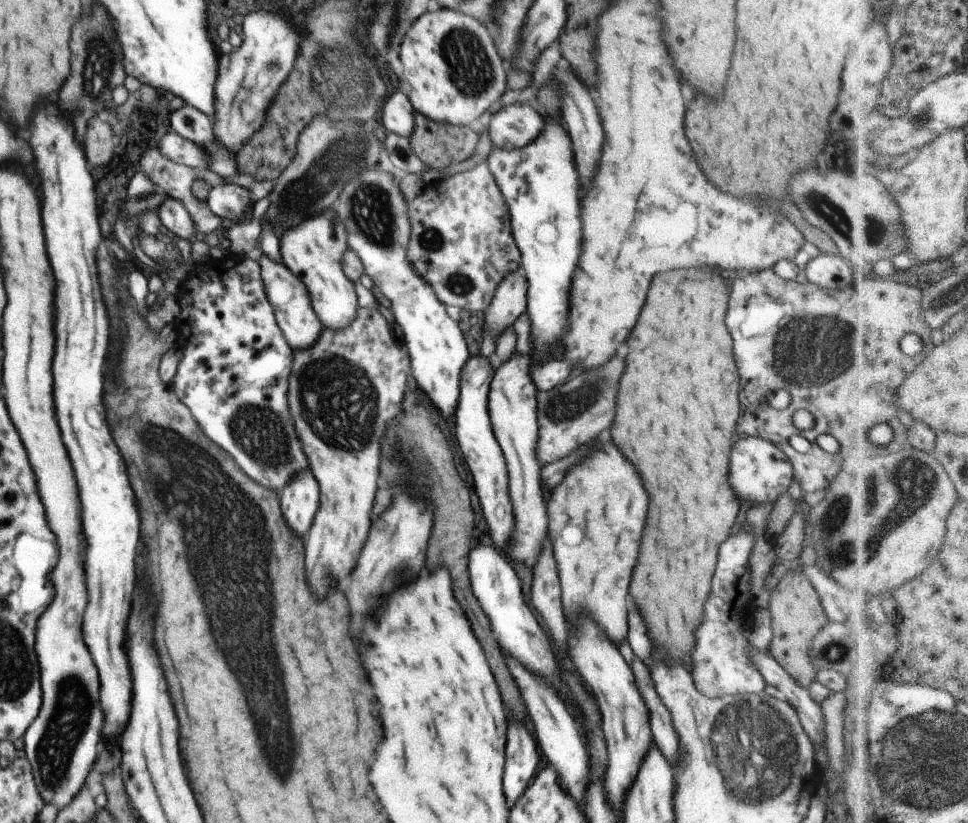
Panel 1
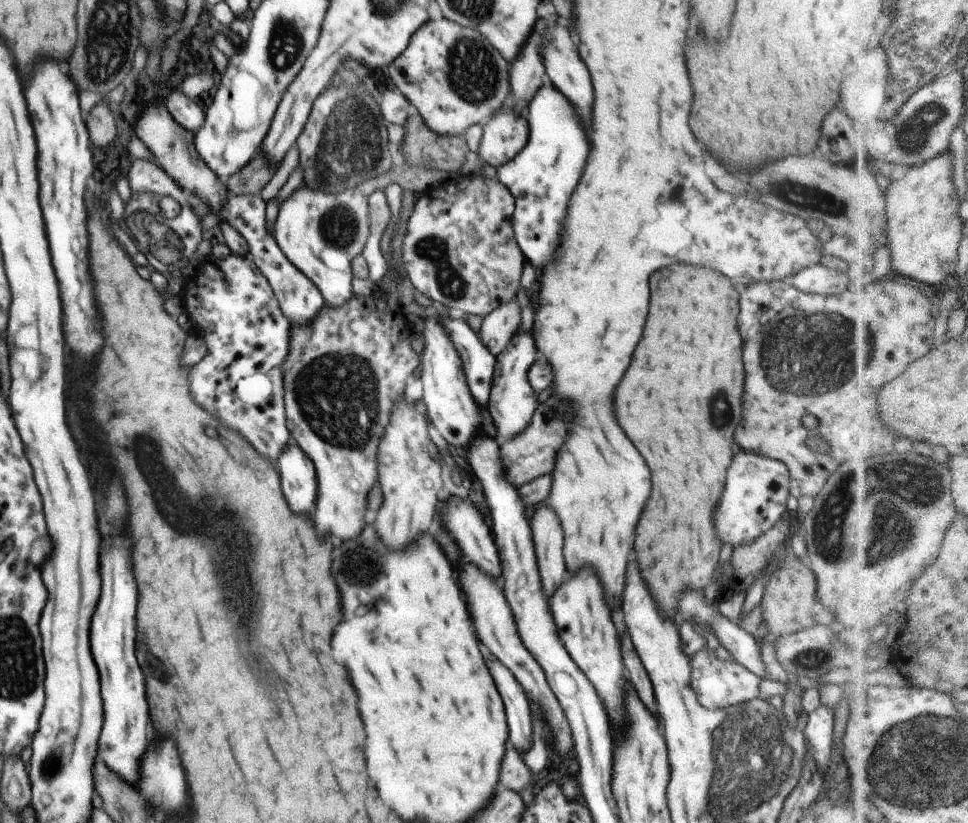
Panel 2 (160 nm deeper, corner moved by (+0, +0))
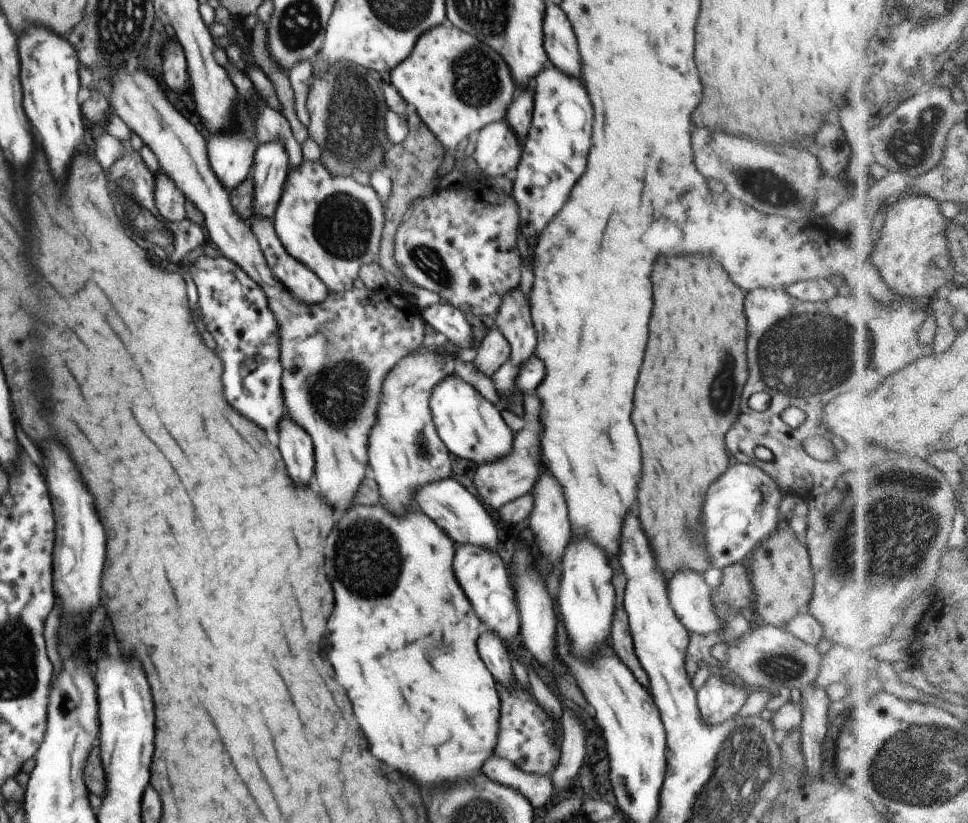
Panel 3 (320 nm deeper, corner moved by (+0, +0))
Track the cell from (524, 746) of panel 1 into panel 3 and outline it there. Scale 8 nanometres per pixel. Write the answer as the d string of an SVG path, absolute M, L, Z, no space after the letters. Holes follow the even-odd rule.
M483 629L479 639L477 640L478 652L484 658L484 664L488 666L488 670L492 672L492 676L500 682L510 680L508 685L514 683L514 675L512 666L510 665L511 658L506 649L506 643L497 637L496 633Z

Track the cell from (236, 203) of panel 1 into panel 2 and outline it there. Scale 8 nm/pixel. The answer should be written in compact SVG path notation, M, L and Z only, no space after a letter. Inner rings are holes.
M230 195L222 207L220 220L228 222L244 236L249 246L248 254L270 283L282 312L292 325L309 323L326 306L320 289L290 262L280 250L273 233L266 227L266 201L261 195Z

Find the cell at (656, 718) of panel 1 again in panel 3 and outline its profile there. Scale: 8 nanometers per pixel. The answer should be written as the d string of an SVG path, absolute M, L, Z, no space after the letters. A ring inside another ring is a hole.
M622 594L616 598L615 603L615 613L608 642L613 651L620 657L620 660L628 666L630 672L634 672L638 682L641 682L644 688L648 688L649 678L635 653L628 615L622 606Z

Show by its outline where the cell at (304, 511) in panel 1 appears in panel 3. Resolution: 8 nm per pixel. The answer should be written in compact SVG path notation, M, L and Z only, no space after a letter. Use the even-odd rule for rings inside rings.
M285 416L280 424L280 454L286 462L288 474L296 484L308 484L314 476L314 446L304 428Z

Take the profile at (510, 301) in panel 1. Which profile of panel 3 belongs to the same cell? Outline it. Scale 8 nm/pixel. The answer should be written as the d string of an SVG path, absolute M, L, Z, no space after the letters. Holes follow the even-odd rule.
M497 329L489 331L477 349L473 365L478 372L492 378L493 374L510 358L511 346Z

